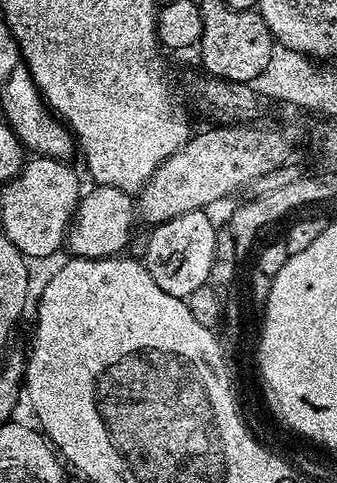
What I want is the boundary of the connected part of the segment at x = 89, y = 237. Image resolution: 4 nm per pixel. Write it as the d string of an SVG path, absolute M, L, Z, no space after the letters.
M105 184L93 187L93 192L85 191L80 204L76 207L76 214L72 221L72 227L66 237L67 251L72 251L71 255L76 258L86 260L102 260L115 257L132 240L132 227L138 224L138 208L133 197L127 192L111 188Z

